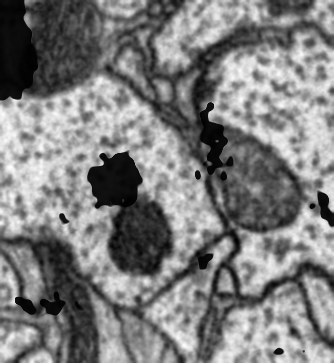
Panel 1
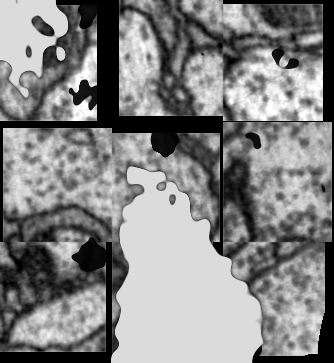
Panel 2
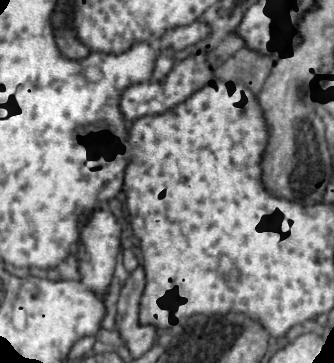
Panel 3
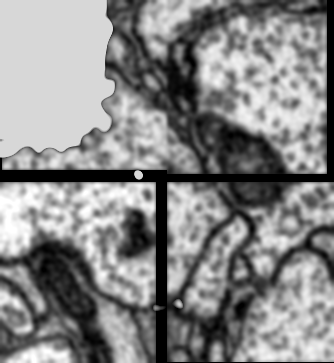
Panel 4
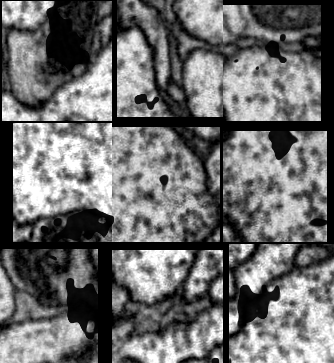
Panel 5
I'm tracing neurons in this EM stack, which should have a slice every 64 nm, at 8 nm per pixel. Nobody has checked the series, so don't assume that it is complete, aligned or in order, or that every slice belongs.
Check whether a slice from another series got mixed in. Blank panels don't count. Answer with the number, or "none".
none

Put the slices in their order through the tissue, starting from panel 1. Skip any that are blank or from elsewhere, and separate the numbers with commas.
1, 4, 3, 5, 2

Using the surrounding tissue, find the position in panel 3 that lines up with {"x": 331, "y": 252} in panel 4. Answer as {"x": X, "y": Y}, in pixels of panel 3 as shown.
{"x": 77, "y": 26}

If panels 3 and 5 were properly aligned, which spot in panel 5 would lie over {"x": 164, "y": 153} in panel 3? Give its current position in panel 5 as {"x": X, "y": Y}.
{"x": 179, "y": 212}

